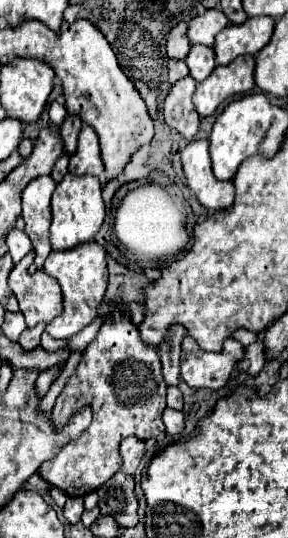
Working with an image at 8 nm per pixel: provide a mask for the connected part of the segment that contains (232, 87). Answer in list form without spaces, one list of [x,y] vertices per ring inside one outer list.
[[[239,56],[231,64],[217,66],[211,72],[211,78],[207,78],[207,82],[197,84],[193,96],[195,110],[205,118],[211,116],[217,106],[229,96],[249,92],[253,88],[253,68],[253,56]]]

